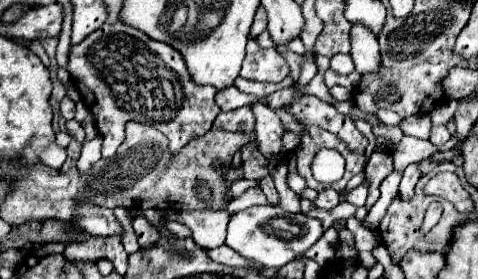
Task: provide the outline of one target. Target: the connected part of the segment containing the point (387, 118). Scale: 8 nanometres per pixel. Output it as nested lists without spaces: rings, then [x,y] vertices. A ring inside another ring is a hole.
[[[379,108],[377,116],[384,125],[398,126],[401,122],[401,117],[397,113],[388,109]]]

